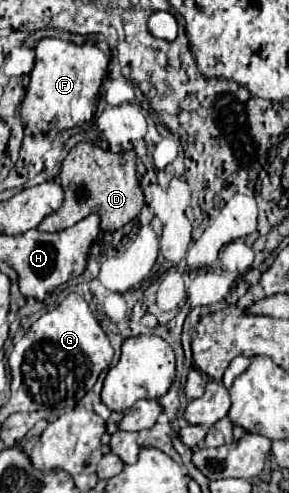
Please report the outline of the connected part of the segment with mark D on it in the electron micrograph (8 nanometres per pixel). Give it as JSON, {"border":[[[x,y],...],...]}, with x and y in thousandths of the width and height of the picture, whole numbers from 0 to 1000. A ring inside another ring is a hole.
{"border":[[[266,290],[211,331],[204,359],[211,359],[211,379],[225,387],[225,408],[204,420],[204,428],[190,428],[183,436],[156,440],[135,452],[128,460],[135,469],[163,469],[163,473],[218,469],[260,456],[266,448],[280,448],[287,440],[301,440],[308,432],[336,432],[349,440],[356,469],[405,469],[446,448],[460,448],[495,420],[495,387],[467,355],[460,310],[446,310],[433,327],[426,314],[356,306],[308,290]]]}

